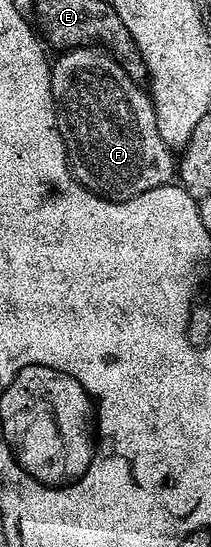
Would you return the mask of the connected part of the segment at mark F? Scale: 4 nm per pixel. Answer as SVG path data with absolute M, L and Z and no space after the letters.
M99 45L75 46L51 63L52 95L72 174L88 190L115 202L173 181L178 162L158 136L151 97Z

